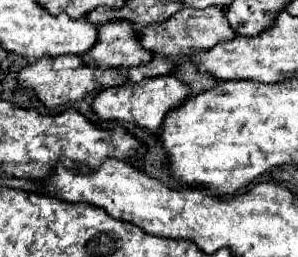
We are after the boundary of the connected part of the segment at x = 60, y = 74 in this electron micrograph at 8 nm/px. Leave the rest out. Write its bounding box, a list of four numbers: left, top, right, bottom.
[16,56,126,108]

